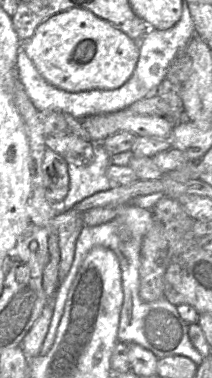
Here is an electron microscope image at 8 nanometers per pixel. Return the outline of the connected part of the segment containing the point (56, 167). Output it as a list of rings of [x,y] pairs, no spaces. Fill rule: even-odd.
[[[46,149],[42,170],[47,200],[52,203],[61,203],[69,191],[70,178],[67,161],[52,149]]]

